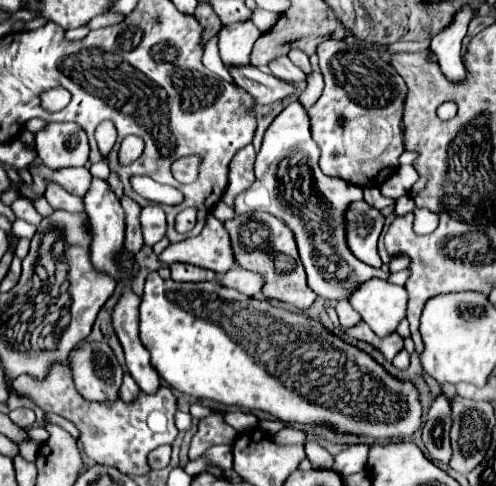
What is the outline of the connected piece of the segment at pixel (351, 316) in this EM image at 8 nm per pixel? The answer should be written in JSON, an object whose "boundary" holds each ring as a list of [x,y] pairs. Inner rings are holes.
{"boundary":[[[338,301],[338,303],[335,303],[335,310],[344,329],[354,327],[354,325],[358,325],[362,321],[359,313],[354,310],[348,301]]]}

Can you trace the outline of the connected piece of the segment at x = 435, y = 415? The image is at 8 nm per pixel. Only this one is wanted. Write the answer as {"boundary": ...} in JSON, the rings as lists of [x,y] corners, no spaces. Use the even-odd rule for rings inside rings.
{"boundary":[[[438,395],[428,411],[426,423],[422,427],[422,441],[430,453],[432,459],[438,459],[442,463],[450,461],[452,449],[450,449],[450,399],[444,395]]]}

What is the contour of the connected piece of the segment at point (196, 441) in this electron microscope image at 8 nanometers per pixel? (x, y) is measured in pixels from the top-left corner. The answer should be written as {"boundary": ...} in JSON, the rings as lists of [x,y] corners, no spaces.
{"boundary":[[[212,411],[212,415],[198,421],[198,431],[192,437],[192,445],[190,445],[190,461],[198,459],[212,445],[234,443],[236,435],[238,435],[236,429],[224,421],[224,413]]]}

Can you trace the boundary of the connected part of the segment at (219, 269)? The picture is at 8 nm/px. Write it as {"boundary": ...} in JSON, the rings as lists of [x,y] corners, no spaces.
{"boundary":[[[208,215],[208,225],[202,229],[200,235],[184,239],[180,243],[172,243],[158,255],[158,259],[164,265],[190,263],[196,267],[212,269],[218,275],[224,275],[236,265],[228,233],[224,225],[214,219],[214,215]]]}

